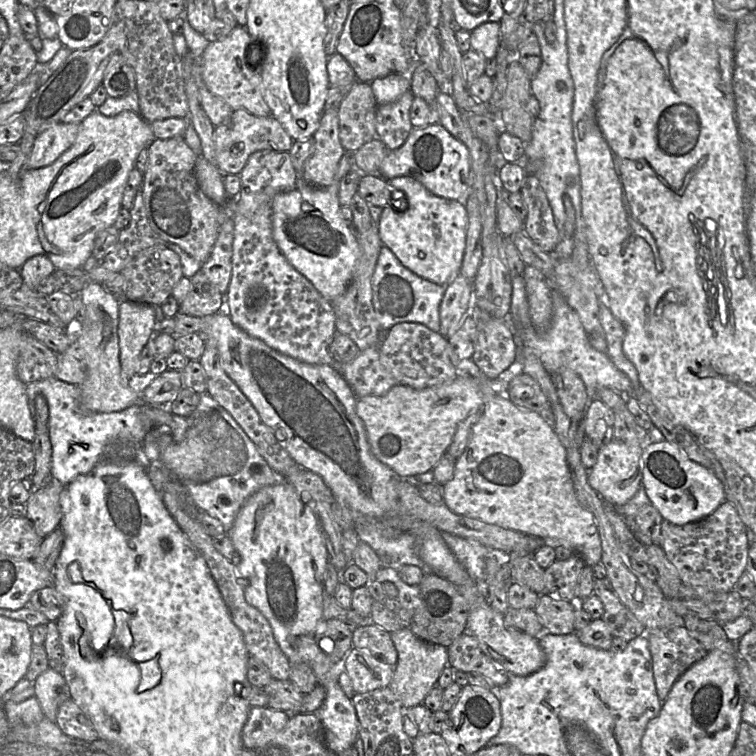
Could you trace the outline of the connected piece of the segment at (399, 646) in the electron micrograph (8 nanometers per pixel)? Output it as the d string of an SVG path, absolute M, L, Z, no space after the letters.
M408 627L391 632L390 637L397 650L398 658L389 688L401 702L403 708L408 710L422 704L432 688L437 686L439 676L448 665L447 648L419 639Z

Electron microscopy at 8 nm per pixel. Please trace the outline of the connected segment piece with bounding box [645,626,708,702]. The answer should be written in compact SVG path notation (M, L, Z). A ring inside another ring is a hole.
M684 626L654 629L645 635L652 657L656 691L660 701L664 702L678 678L708 652Z

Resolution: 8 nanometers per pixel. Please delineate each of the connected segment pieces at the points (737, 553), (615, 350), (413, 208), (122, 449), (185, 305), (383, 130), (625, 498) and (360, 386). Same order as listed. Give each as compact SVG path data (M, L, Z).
M728 500L709 516L683 525L664 519L661 546L676 567L683 584L703 586L712 591L730 592L746 571L749 542L747 526L735 506Z
M602 303L599 306L599 320L606 337L607 351L605 353L616 368L628 377L633 387L640 386L637 370L623 352L624 326Z
M410 176L395 177L387 182L403 195L394 195L392 207L382 209L377 226L383 246L388 247L404 267L419 277L447 286L460 274L466 247L468 214L464 202L436 196Z
M55 376L26 385L26 392L34 421L35 397L41 394L47 400L52 476L65 486L89 474L100 462L134 461L147 469L153 462L160 461L187 488L198 508L217 518L227 534L247 499L261 488L280 480L240 425L207 392L200 394L198 406L187 417L173 414L168 406L147 405L144 402L118 412L86 413L80 408L80 388Z
M202 271L190 278L191 290L179 303L179 313L205 317L227 310L225 295L209 281Z
M410 89L397 100L377 106L377 137L389 150L399 148L413 129L409 115L413 98L414 95Z
M612 439L606 446L599 449L597 462L588 471L589 485L605 502L614 506L626 504L642 485L642 453L644 447L640 444L628 444Z
M379 346L360 351L352 361L342 364L341 375L357 398L379 396L399 385L382 365Z

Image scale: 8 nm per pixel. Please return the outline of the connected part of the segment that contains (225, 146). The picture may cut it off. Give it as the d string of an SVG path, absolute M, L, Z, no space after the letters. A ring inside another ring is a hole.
M245 109L233 110L214 130L217 167L224 174L239 174L250 155L259 150L288 152L294 142L272 115L255 116Z

